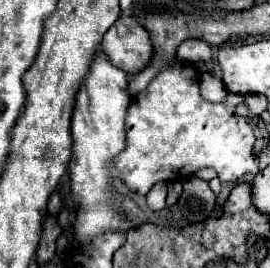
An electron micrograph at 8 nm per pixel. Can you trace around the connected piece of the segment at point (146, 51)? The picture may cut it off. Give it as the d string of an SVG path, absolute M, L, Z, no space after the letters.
M120 16L104 34L102 52L126 74L136 74L146 68L152 54L152 42L134 16Z

